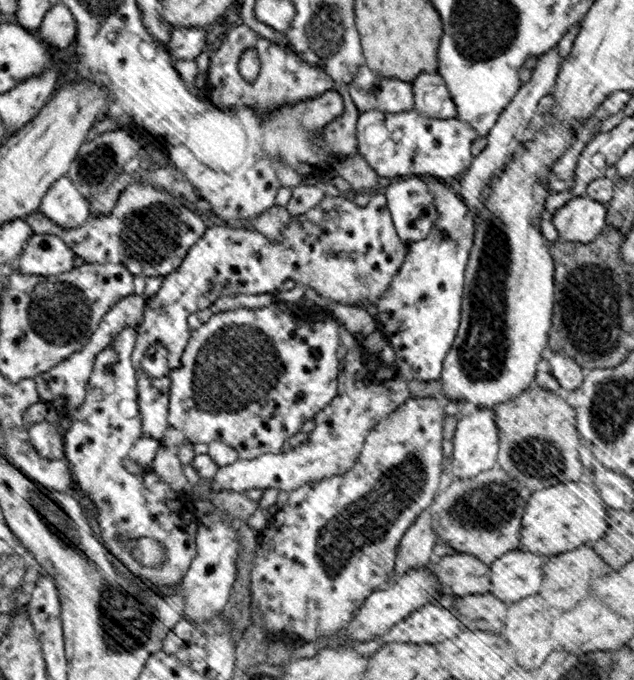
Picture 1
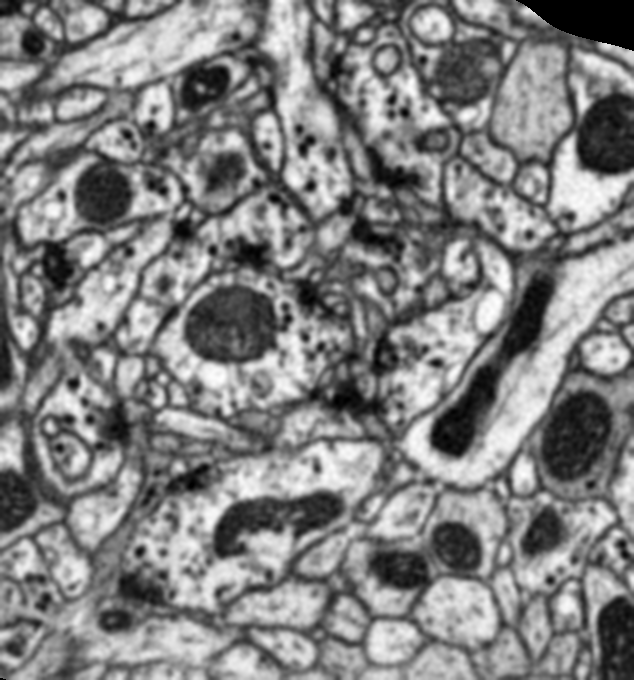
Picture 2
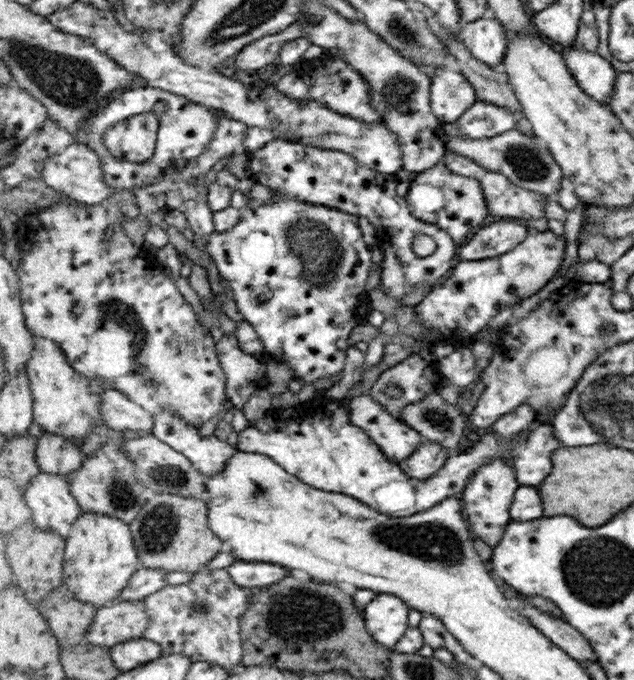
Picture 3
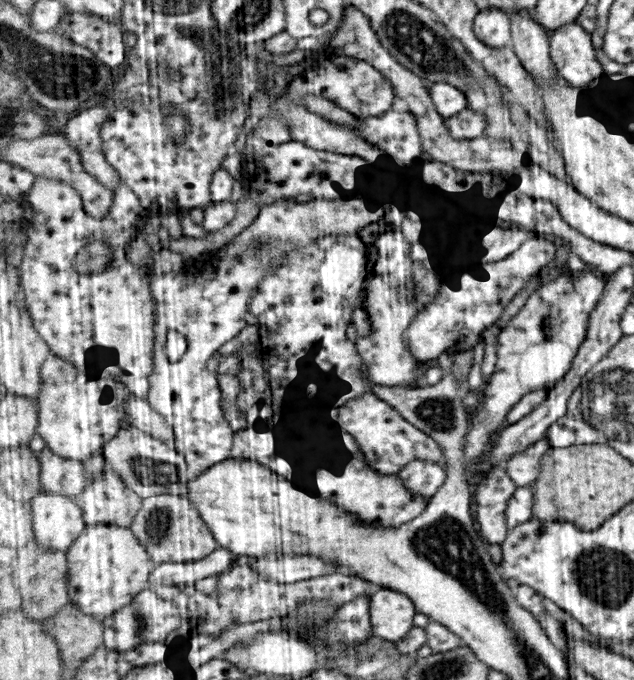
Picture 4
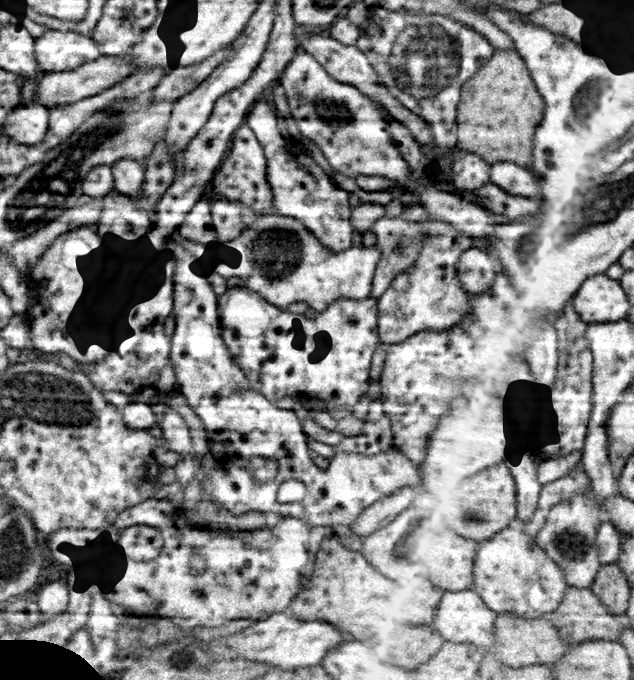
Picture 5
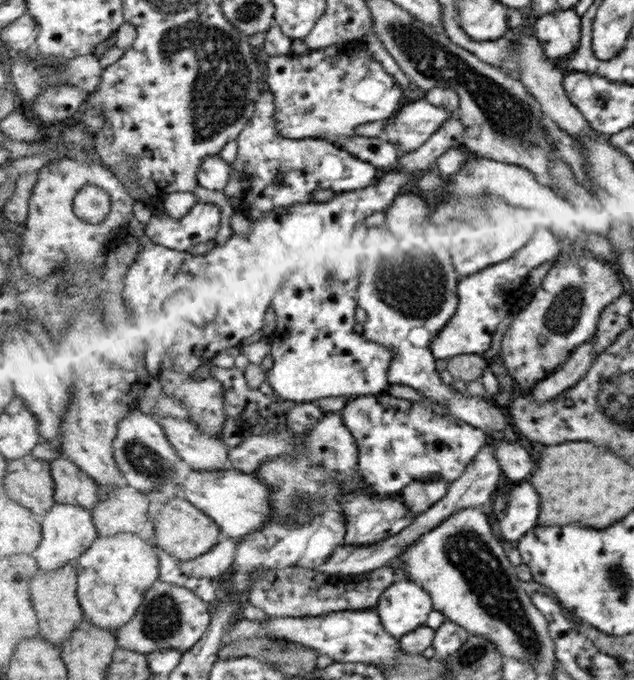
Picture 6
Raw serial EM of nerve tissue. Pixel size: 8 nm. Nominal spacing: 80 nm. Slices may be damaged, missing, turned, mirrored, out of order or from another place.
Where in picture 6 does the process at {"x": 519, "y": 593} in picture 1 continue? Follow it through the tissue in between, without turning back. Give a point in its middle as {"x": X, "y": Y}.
{"x": 69, "y": 530}

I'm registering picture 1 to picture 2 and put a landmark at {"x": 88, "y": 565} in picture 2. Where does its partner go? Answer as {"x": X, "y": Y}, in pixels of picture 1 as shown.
{"x": 220, "y": 646}

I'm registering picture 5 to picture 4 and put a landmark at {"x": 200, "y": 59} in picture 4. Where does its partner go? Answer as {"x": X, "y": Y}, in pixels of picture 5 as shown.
{"x": 17, "y": 419}

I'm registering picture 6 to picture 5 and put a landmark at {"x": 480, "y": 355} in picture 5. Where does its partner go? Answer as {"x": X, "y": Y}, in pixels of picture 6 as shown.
{"x": 347, "y": 499}

